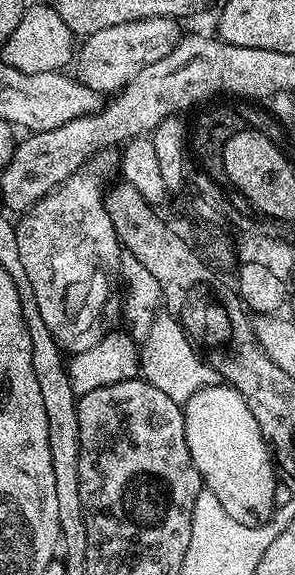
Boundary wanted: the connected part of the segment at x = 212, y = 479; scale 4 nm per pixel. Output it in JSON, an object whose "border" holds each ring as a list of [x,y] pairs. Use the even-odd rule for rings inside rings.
{"border":[[[222,383],[201,388],[183,406],[185,413],[185,433],[187,434],[187,450],[191,450],[193,465],[197,473],[201,475],[202,485],[219,498],[223,510],[235,518],[243,526],[257,528],[261,524],[270,523],[273,517],[273,503],[277,500],[277,488],[279,489],[279,476],[275,471],[275,465],[266,444],[263,434],[259,430],[259,422],[255,422],[255,414],[251,414],[251,406],[243,402],[243,394],[239,390]]]}

